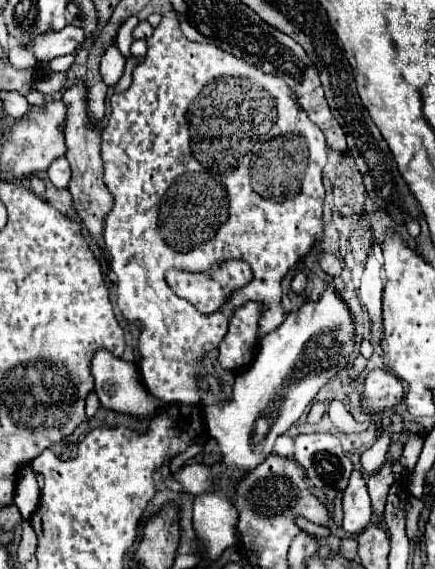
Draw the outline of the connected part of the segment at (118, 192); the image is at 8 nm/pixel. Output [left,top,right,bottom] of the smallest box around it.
[101,16,326,404]

